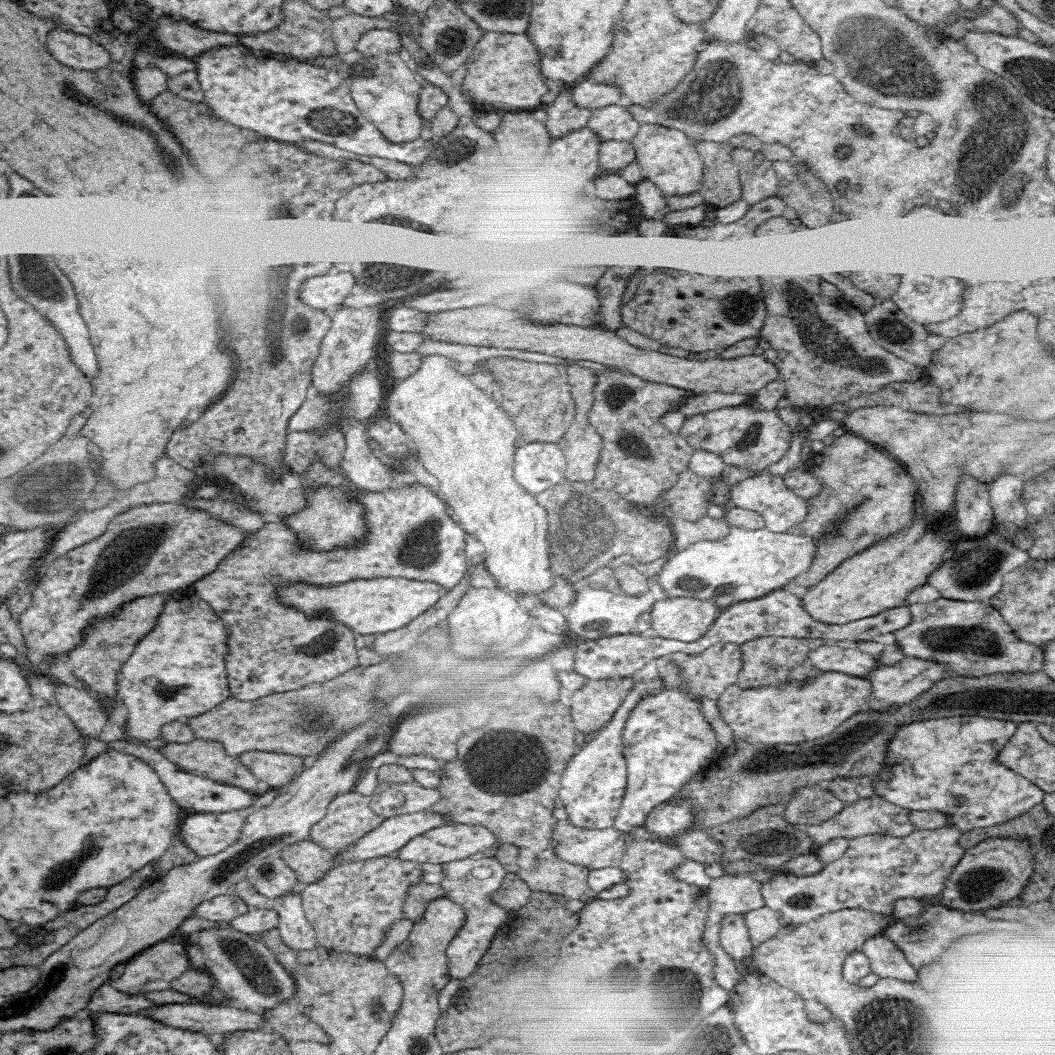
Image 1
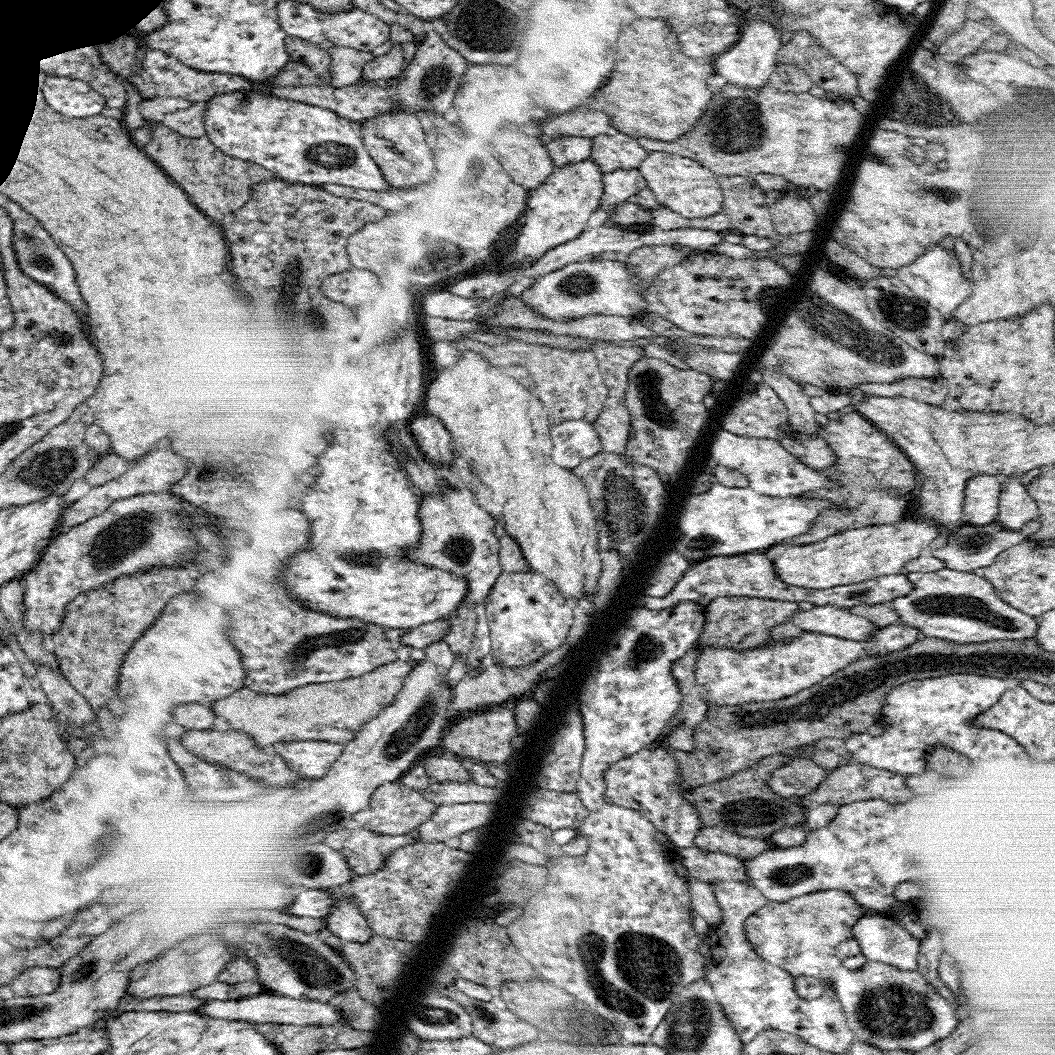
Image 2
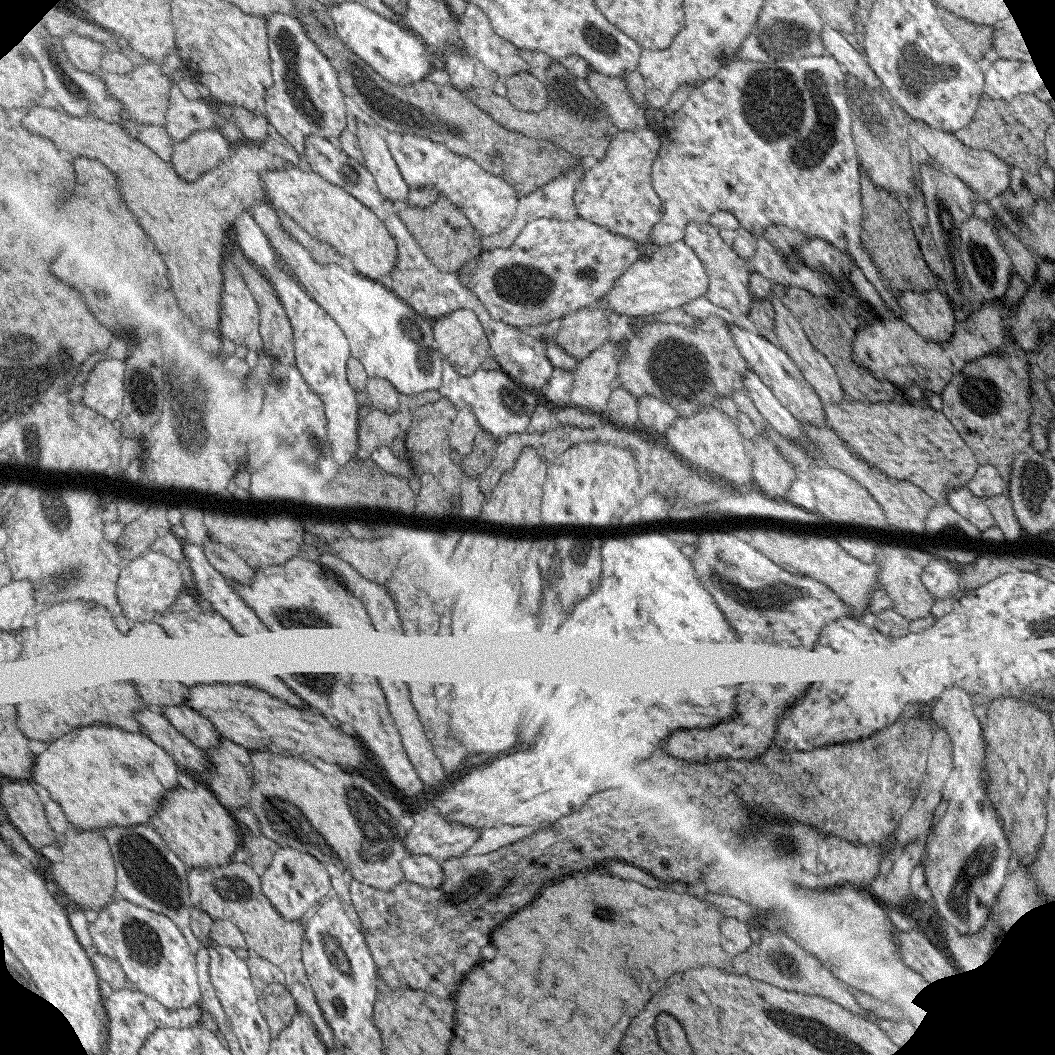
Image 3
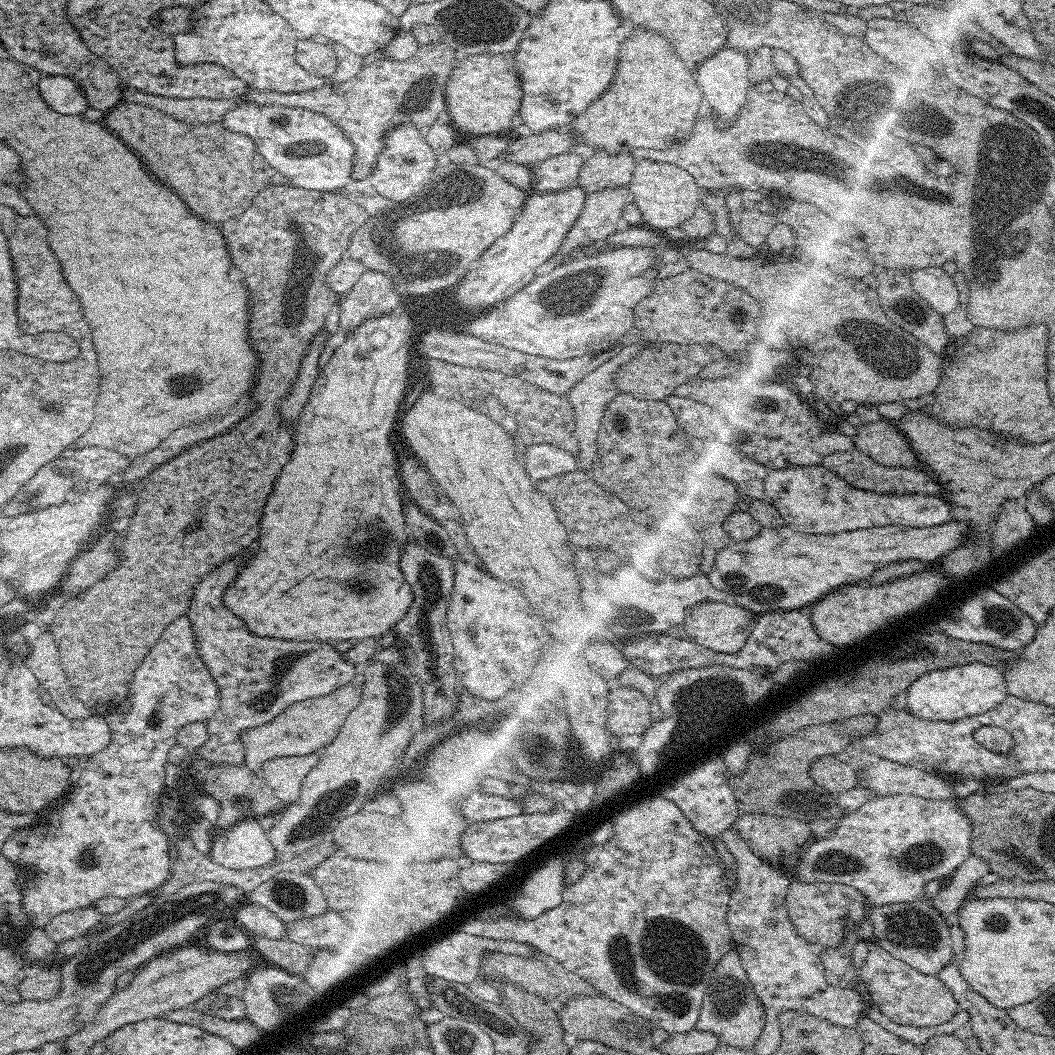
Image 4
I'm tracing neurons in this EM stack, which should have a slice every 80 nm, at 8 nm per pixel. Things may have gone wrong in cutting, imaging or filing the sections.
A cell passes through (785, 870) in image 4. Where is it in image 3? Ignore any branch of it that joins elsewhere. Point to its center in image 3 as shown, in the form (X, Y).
(612, 92)

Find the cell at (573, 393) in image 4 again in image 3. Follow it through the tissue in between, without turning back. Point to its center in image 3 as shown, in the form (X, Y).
(375, 559)

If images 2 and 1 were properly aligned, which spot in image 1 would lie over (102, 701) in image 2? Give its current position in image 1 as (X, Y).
(109, 704)

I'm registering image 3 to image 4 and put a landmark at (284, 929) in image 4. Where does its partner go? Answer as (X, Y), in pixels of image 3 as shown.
(980, 519)

